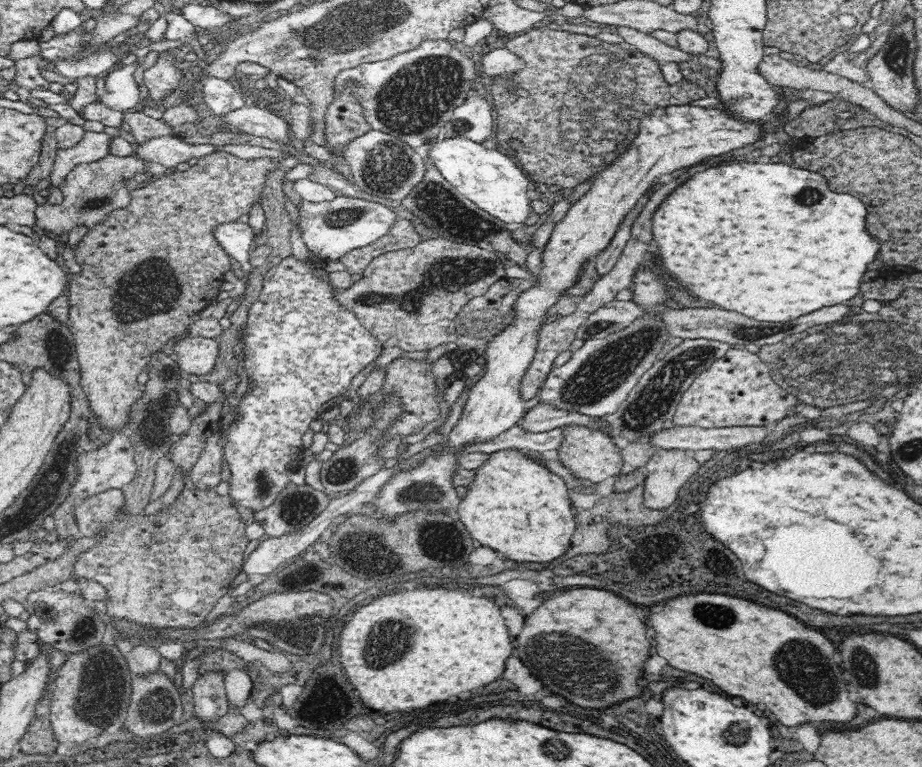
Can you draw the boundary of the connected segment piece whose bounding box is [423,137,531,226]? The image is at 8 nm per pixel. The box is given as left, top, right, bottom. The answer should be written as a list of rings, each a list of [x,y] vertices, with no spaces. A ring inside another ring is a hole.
[[[439,137],[432,142],[430,148],[425,149],[428,150],[423,151],[424,155],[435,164],[442,176],[482,211],[506,224],[514,223],[516,226],[521,226],[528,218],[531,213],[531,200],[526,192],[530,177],[514,163],[513,157],[501,154],[496,149],[489,150],[466,137]]]

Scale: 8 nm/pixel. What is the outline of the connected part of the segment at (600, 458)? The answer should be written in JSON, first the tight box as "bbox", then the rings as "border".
{"bbox":[557,425,623,484],"border":[[[570,425],[563,427],[563,442],[557,448],[559,453],[559,462],[573,475],[585,481],[587,484],[598,484],[610,478],[610,476],[618,476],[620,468],[623,466],[622,455],[620,449],[612,438],[599,432],[598,428],[584,427],[580,425]]]}

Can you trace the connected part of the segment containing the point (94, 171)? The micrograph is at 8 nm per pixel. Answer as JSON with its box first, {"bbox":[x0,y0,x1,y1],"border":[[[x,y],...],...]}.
{"bbox":[33,155,148,236],"border":[[[108,155],[104,158],[86,164],[78,164],[74,169],[66,174],[66,178],[58,188],[63,195],[63,201],[60,204],[51,204],[44,200],[37,204],[34,208],[34,222],[33,228],[39,234],[46,234],[48,236],[64,236],[69,234],[76,226],[86,226],[91,229],[94,225],[101,223],[114,209],[125,209],[131,201],[130,188],[126,187],[126,180],[133,178],[138,173],[148,174],[146,170],[146,163],[148,160],[142,160],[137,155],[118,156]]]}

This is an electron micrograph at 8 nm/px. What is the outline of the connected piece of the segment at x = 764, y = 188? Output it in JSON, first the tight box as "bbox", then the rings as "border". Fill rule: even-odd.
{"bbox":[652,162,878,322],"border":[[[736,162],[698,172],[676,188],[654,212],[652,232],[666,268],[698,298],[760,322],[790,322],[858,294],[866,266],[878,254],[878,242],[864,226],[866,214],[859,198],[830,192],[826,178],[816,172],[786,163]],[[808,184],[816,186],[811,197],[806,191],[807,204],[802,204],[798,194],[810,188]]]}

